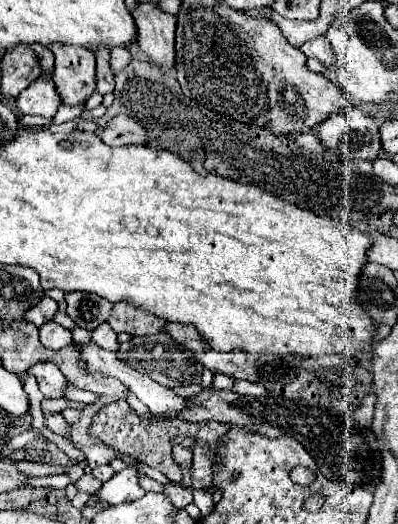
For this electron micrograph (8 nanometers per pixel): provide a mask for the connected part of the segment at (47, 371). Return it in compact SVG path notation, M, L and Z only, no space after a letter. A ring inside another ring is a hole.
M54 362L34 364L30 374L36 374L38 386L46 398L64 398L66 396L66 388L70 382Z

